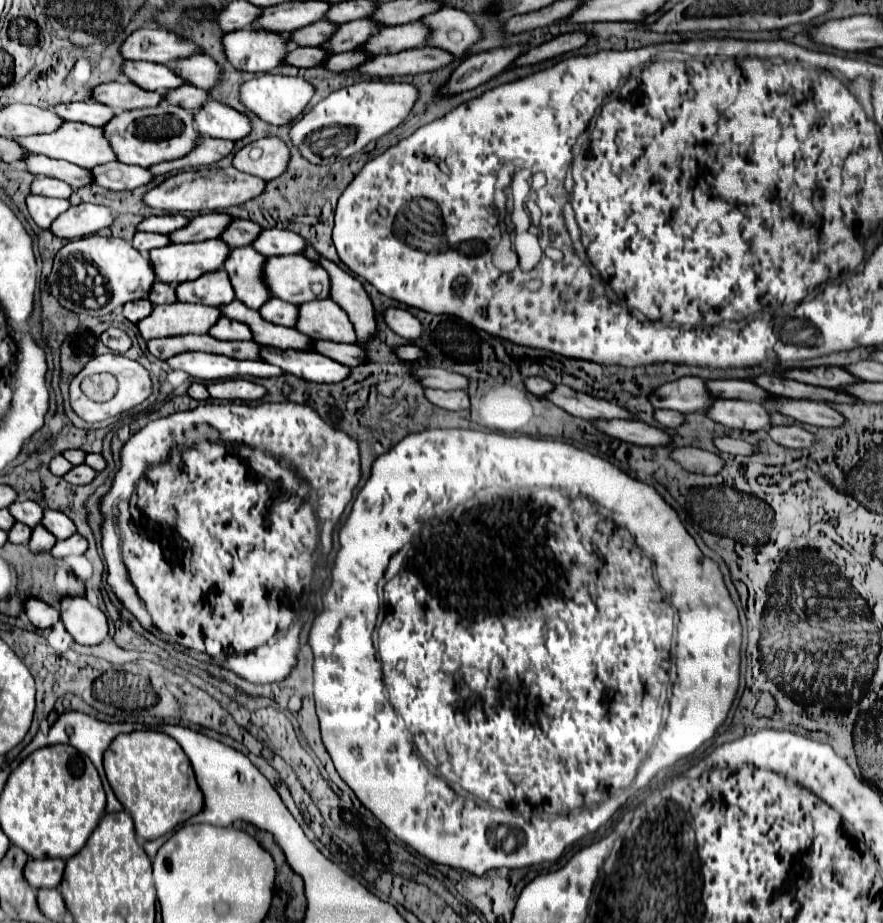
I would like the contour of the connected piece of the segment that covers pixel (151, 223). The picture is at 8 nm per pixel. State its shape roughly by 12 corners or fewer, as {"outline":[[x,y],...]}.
{"outline":[[183,214],[151,216],[139,224],[143,232],[171,234],[189,224]]}

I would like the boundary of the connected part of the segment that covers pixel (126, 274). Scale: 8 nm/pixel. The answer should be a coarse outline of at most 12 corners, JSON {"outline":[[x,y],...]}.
{"outline":[[123,238],[57,252],[49,290],[63,308],[121,316],[157,276]]}

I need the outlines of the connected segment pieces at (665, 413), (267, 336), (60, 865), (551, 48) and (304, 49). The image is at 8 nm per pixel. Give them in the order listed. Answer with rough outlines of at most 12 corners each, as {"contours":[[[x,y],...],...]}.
{"contours":[[[657,410],[665,428],[679,428],[685,416],[673,410]],[[239,300],[219,308],[249,324],[253,340],[281,350],[313,350],[315,342],[295,328],[263,320]],[[29,858],[25,878],[35,890],[61,884],[65,860]],[[567,32],[531,48],[513,64],[527,66],[581,48],[591,34]],[[295,46],[287,64],[323,66],[331,54],[323,46]]]}

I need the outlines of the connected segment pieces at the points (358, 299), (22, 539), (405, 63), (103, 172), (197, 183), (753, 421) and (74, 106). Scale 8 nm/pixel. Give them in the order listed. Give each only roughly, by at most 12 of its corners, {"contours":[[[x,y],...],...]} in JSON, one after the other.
{"contours":[[[313,246],[305,256],[331,276],[331,298],[347,312],[359,342],[377,334],[375,308],[363,284]],[[17,522],[9,530],[9,542],[27,544],[31,530]],[[435,46],[375,56],[357,72],[375,78],[439,70],[455,56]],[[109,162],[93,168],[95,184],[135,190],[153,182],[141,166]],[[237,168],[169,176],[145,194],[167,212],[213,212],[259,196]],[[717,398],[707,416],[727,428],[763,430],[763,404]],[[87,100],[53,108],[63,120],[105,126],[115,110]]]}

